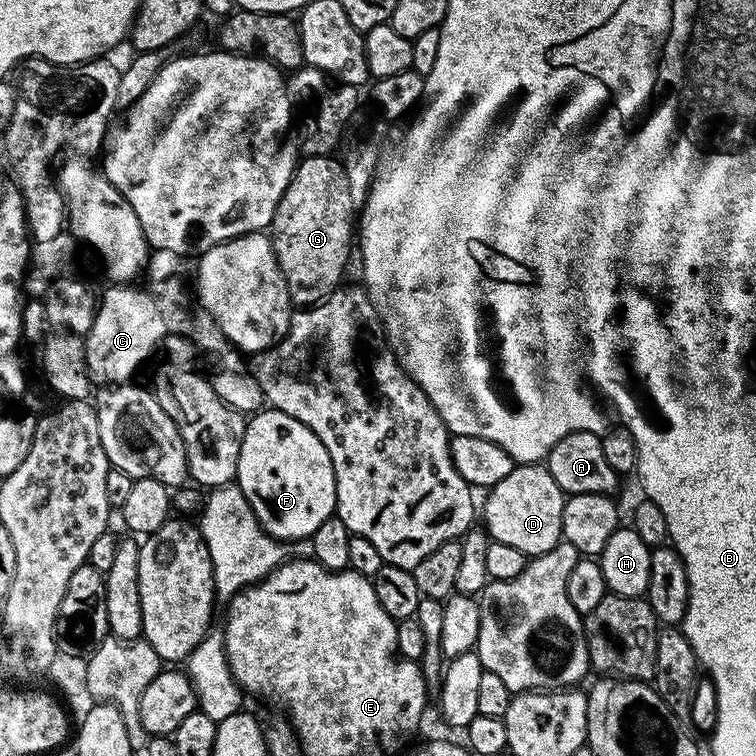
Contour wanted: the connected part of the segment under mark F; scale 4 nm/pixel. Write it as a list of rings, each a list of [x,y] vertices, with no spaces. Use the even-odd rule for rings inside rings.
[[[268,406],[244,425],[234,483],[242,490],[266,535],[285,542],[307,541],[314,534],[312,528],[306,530],[306,526],[314,522],[314,512],[308,502],[316,492],[324,492],[324,482],[320,490],[316,488],[316,480],[324,474],[326,466],[332,466],[330,454],[326,454],[326,446],[318,442],[316,435],[302,426],[302,422],[290,418],[290,414],[282,414],[277,408]]]

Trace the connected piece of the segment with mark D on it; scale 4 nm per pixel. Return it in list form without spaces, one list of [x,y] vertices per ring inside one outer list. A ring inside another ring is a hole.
[[[521,464],[514,466],[502,482],[498,482],[494,489],[496,501],[488,508],[487,531],[492,540],[506,542],[506,546],[514,546],[514,550],[522,550],[525,557],[541,556],[554,550],[556,544],[562,540],[562,510],[566,493],[560,488],[558,482],[551,476],[550,470],[543,464]]]

